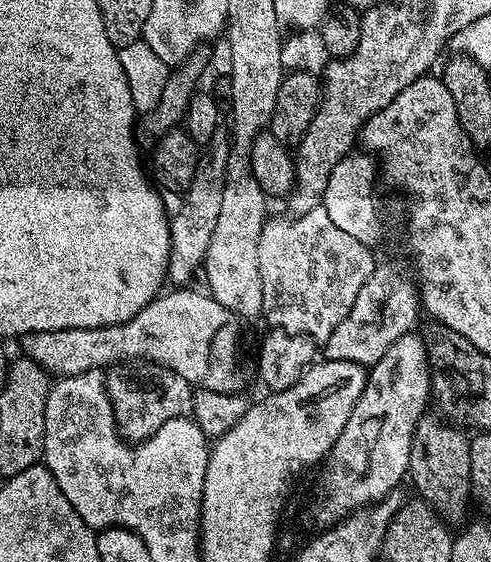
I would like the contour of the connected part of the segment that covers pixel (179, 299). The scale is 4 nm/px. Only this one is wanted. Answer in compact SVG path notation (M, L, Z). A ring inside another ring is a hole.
M180 286L171 289L172 292L163 293L151 300L138 314L134 314L132 320L114 326L30 332L27 336L19 337L18 344L21 348L19 351L34 362L38 362L38 366L42 366L56 378L82 374L86 370L95 368L104 370L111 365L125 362L147 362L174 370L176 374L187 380L188 384L197 389L208 389L216 393L239 393L244 390L244 376L238 366L236 352L233 349L236 344L235 313L217 302L211 293L191 288L190 286Z

